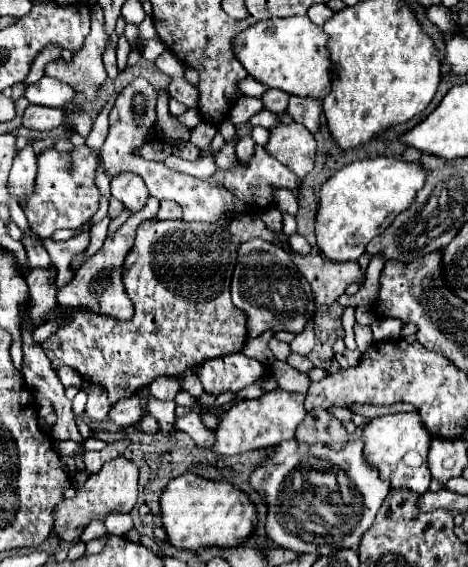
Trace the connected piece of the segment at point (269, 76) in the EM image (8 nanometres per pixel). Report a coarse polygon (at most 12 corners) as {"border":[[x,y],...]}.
{"border":[[304,17],[264,19],[234,53],[262,85],[322,101],[328,35]]}

